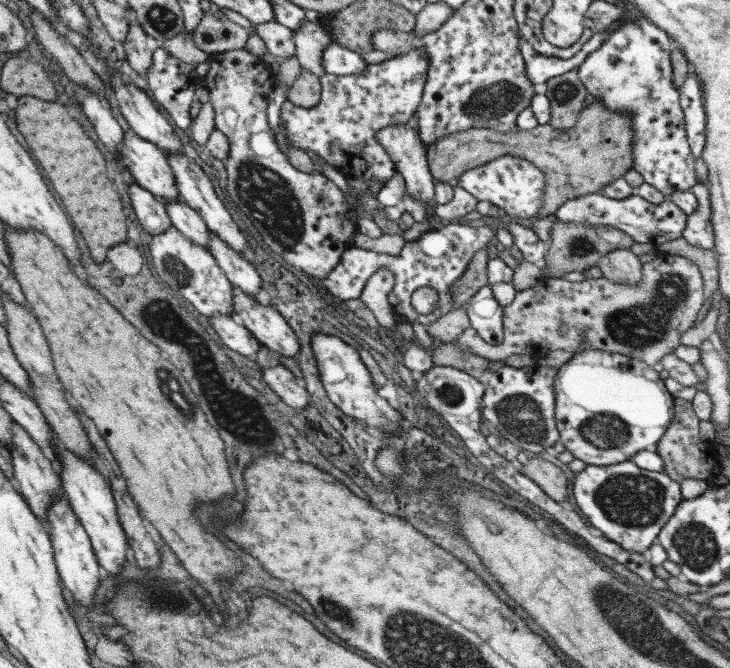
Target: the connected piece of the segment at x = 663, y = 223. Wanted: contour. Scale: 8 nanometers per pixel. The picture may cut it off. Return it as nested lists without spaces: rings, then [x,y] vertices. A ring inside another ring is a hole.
[[[600,193],[584,195],[567,200],[554,215],[555,222],[614,227],[630,235],[634,242],[652,243],[655,246],[682,237],[687,221],[687,214],[675,202],[664,200],[652,205],[634,194],[622,200],[611,199]]]

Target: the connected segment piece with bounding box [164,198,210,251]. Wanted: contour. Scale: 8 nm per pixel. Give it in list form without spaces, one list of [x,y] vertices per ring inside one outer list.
[[[182,198],[166,201],[165,209],[170,217],[171,224],[176,227],[186,238],[209,251],[210,230],[204,219],[193,208],[190,208]]]

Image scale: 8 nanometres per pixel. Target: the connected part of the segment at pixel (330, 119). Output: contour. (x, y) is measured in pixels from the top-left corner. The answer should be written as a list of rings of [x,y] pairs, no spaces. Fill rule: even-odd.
[[[414,49],[406,55],[392,57],[380,64],[368,65],[362,74],[356,76],[336,76],[326,73],[321,78],[322,96],[316,106],[300,108],[288,100],[281,106],[280,120],[287,129],[287,137],[292,146],[305,152],[312,151],[341,174],[359,178],[369,183],[369,186],[372,185],[370,179],[375,178],[380,186],[383,186],[383,183],[394,176],[396,164],[377,141],[377,130],[393,124],[404,124],[415,114],[423,96],[428,64],[428,55],[420,49]]]

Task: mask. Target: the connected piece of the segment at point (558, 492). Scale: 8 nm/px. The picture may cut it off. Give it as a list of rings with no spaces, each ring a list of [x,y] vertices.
[[[530,455],[528,463],[522,465],[522,474],[531,478],[552,500],[568,501],[568,480],[560,467],[540,456]]]

